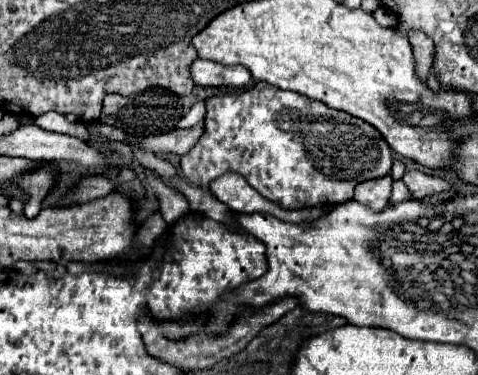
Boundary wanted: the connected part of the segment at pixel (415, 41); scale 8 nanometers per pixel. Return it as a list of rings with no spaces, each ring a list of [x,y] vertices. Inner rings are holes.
[[[418,30],[410,31],[408,33],[408,39],[413,47],[417,75],[426,83],[428,70],[433,62],[434,43],[426,34]]]

